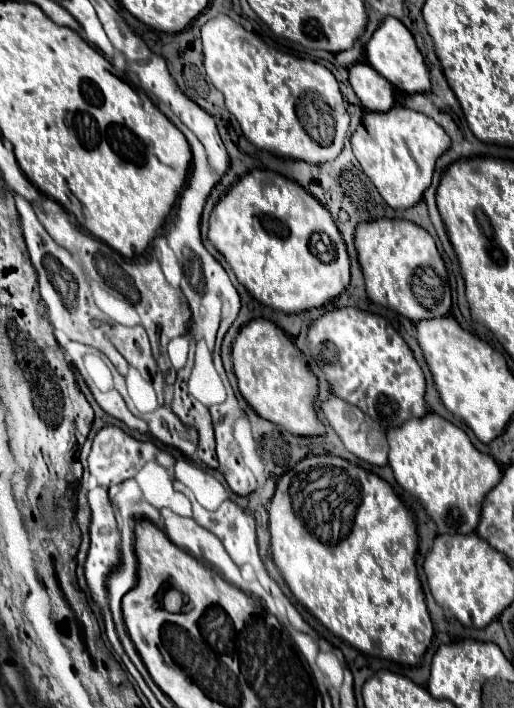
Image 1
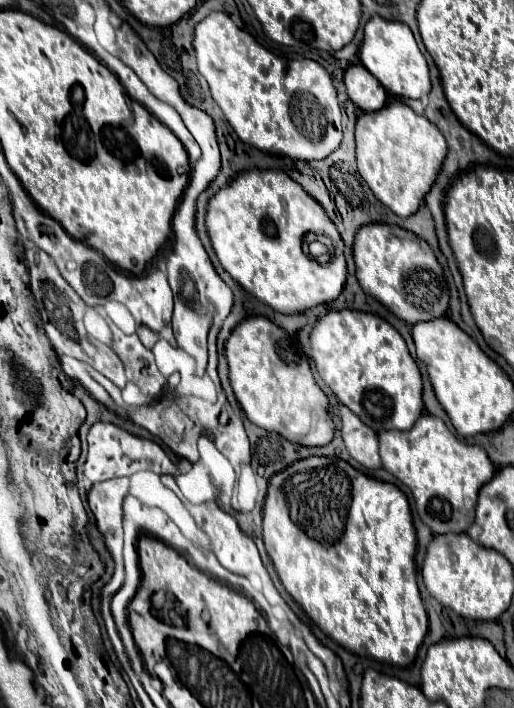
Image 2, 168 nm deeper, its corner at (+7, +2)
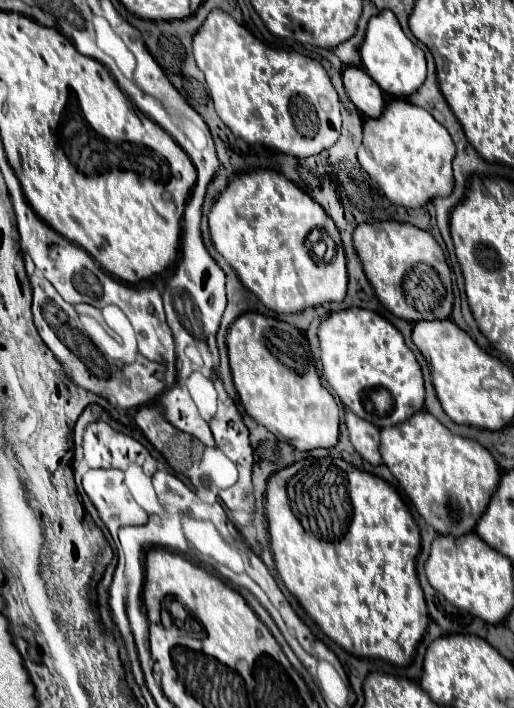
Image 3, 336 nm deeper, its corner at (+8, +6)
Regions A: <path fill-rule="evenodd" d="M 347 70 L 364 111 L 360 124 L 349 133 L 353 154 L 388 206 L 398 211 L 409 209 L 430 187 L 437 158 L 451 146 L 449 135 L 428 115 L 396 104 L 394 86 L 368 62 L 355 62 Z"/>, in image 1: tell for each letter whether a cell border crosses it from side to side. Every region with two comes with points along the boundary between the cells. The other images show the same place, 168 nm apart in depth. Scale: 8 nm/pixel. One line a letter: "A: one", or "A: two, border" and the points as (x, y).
A: two, border (396, 104), (383, 111), (364, 111)

